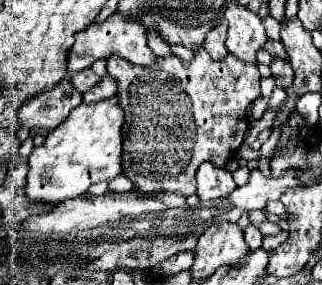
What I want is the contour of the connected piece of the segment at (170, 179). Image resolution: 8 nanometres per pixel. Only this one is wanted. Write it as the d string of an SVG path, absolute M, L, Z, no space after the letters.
M204 48L196 50L190 62L174 54L150 66L136 66L116 56L110 56L106 62L108 74L118 82L116 98L124 110L122 172L142 194L174 192L190 196L196 192L194 174L200 162L212 160L216 166L224 166L242 146L244 130L248 130L246 108L260 96L260 72L254 64L244 64L230 54L222 60L212 60Z

